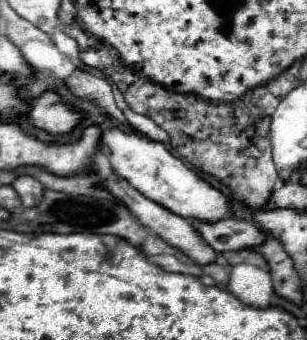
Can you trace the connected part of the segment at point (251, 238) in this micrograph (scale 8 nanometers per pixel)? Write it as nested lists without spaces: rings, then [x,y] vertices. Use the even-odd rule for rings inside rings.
[[[224,218],[220,222],[200,222],[192,220],[196,232],[212,246],[214,252],[230,252],[242,250],[246,246],[256,246],[264,242],[264,234],[258,230],[254,222]]]

